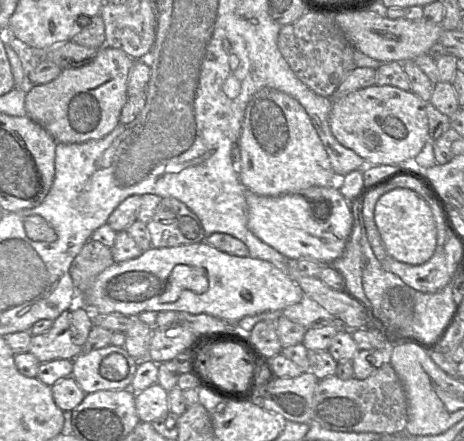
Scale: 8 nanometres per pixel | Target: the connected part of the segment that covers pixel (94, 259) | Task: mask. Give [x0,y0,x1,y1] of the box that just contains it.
[69,238,113,295]

